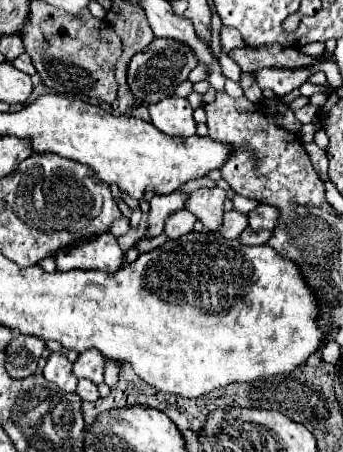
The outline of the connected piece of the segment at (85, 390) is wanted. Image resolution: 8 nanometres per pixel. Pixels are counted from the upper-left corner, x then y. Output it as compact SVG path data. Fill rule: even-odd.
M81 379L81 381L79 381L79 385L77 385L77 395L79 395L83 401L97 401L97 399L99 399L97 385L91 383L89 379Z

